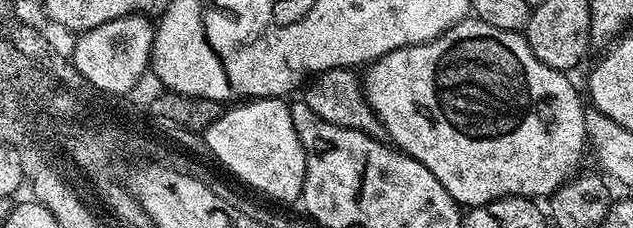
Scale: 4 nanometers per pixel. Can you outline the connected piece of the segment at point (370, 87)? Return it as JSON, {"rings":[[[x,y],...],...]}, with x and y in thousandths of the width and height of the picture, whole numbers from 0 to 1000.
{"rings":[[[738,70],[730,83],[728,96],[722,96],[714,123],[708,123],[695,158],[689,158],[679,184],[670,193],[657,193],[656,202],[640,202],[638,211],[626,211],[619,228],[613,228],[607,246],[596,254],[592,272],[583,276],[577,294],[575,320],[570,329],[572,390],[578,399],[578,434],[581,439],[591,500],[596,504],[602,557],[616,583],[621,636],[627,654],[633,658],[637,675],[646,675],[648,689],[656,693],[664,719],[670,719],[670,737],[676,737],[682,754],[682,772],[689,772],[689,789],[695,789],[695,807],[701,807],[701,825],[709,851],[717,864],[719,886],[730,912],[747,912],[750,904],[769,904],[773,886],[785,886],[790,868],[834,868],[839,877],[852,877],[861,860],[869,860],[875,838],[885,829],[885,820],[897,798],[908,768],[915,759],[916,732],[913,724],[919,711],[919,689],[929,675],[929,610],[926,596],[926,491],[927,469],[919,465],[919,430],[913,417],[913,395],[899,360],[896,329],[882,311],[878,298],[869,298],[866,285],[855,276],[842,237],[840,211],[836,202],[833,175],[817,132],[798,132],[796,123],[777,123],[777,105],[765,105],[765,88],[747,70]]]}

